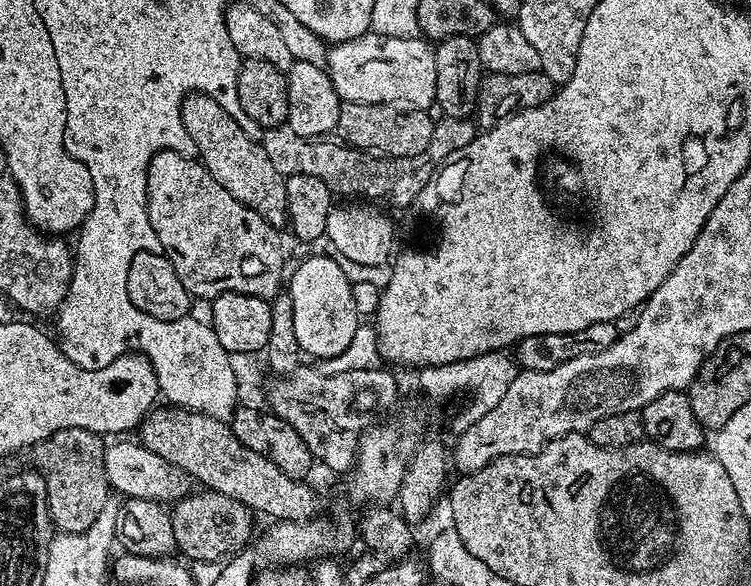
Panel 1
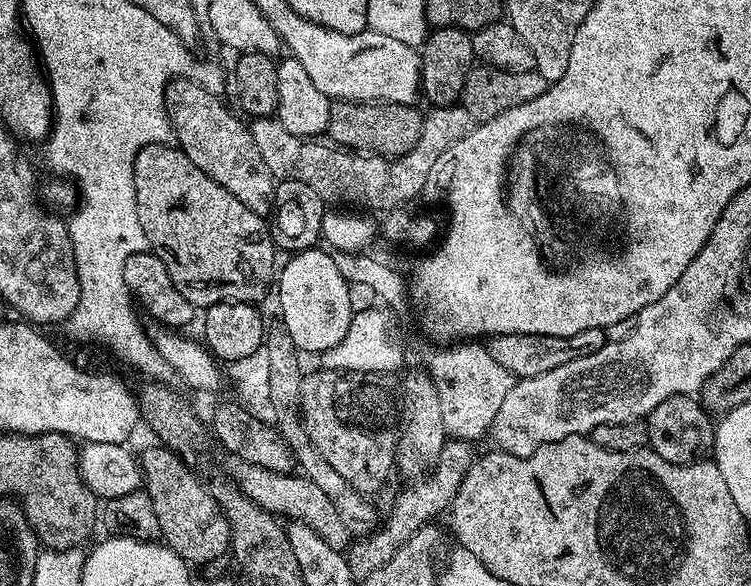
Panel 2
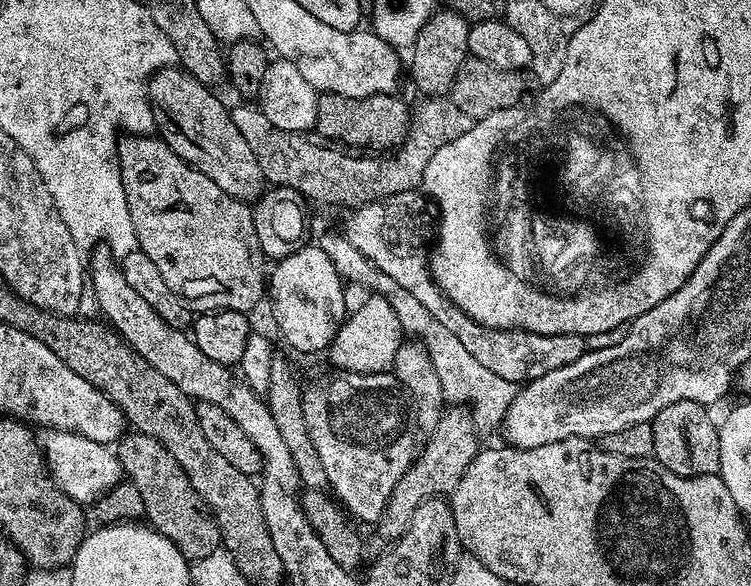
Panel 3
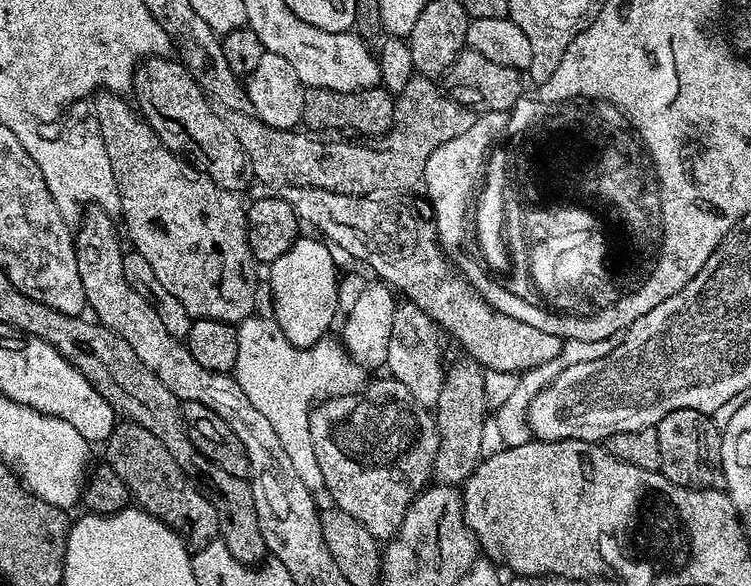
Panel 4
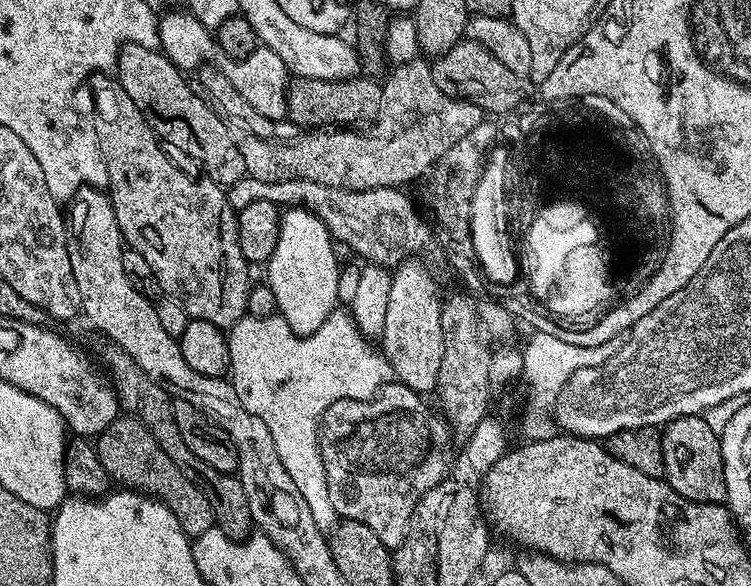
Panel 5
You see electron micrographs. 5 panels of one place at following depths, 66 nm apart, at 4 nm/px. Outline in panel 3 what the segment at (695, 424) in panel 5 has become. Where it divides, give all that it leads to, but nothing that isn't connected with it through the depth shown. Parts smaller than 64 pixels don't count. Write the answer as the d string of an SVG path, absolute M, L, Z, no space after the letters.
M693 400L662 406L651 420L654 430L652 456L666 470L679 476L715 476L720 471L720 430L707 407Z

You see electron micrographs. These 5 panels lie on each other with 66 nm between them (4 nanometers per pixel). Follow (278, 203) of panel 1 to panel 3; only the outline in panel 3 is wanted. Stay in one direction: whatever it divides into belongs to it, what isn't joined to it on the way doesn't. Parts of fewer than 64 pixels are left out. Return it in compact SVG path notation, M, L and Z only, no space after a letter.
M179 66L160 68L148 80L148 101L154 110L155 131L185 162L194 165L214 186L236 200L255 202L264 195L266 181L246 138L238 134L231 111L209 85L198 82Z

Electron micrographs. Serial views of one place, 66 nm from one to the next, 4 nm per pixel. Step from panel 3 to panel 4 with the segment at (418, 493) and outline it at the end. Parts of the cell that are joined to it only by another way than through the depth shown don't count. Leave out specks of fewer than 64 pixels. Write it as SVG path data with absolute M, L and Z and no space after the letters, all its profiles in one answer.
M476 361L452 363L445 371L442 393L434 409L439 430L439 448L435 456L433 479L437 483L461 485L479 464L484 450L484 424L488 422L489 403L485 394L485 373Z

